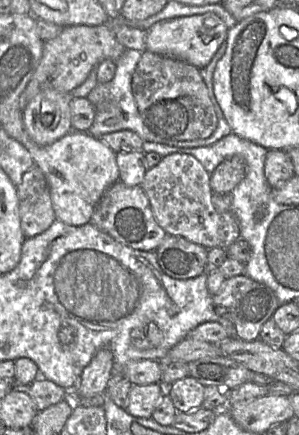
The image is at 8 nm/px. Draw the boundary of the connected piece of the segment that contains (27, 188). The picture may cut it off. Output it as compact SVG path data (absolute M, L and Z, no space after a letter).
M33 166L16 187L20 226L24 239L46 231L56 220L50 190L41 169Z

